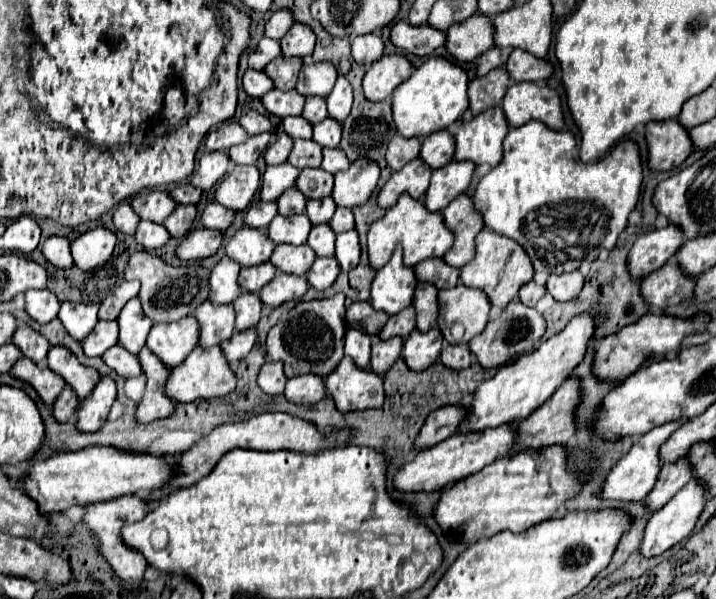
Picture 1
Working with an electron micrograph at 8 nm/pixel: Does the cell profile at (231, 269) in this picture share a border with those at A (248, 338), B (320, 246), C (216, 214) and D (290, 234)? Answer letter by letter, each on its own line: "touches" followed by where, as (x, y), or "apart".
A: apart
B: apart
C: apart
D: apart

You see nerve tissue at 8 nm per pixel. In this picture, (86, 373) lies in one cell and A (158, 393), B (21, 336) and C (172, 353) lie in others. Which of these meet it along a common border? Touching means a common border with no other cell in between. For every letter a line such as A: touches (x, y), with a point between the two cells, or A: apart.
A: apart
B: touches (47, 355)
C: apart

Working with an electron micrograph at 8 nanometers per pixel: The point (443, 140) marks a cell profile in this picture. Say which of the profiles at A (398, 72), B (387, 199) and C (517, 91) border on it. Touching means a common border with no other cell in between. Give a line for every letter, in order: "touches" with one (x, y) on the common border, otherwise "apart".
A: apart
B: touches (426, 163)
C: apart

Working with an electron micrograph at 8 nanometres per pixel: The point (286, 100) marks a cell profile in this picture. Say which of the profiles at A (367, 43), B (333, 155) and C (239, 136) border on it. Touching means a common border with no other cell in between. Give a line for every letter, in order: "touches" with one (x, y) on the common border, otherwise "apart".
A: apart
B: apart
C: apart

